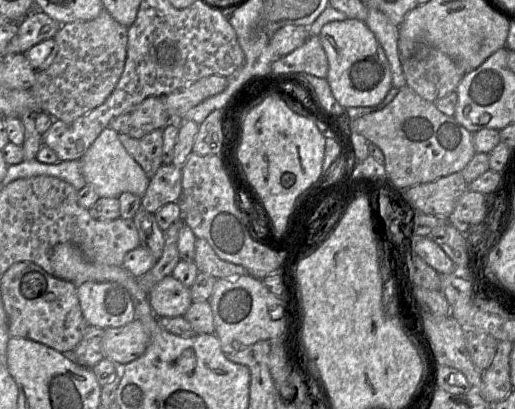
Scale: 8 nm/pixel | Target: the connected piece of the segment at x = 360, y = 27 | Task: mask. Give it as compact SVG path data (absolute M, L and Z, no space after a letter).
M346 19L325 24L319 34L328 59L327 82L343 108L375 106L392 87L390 64L382 46L364 21Z

